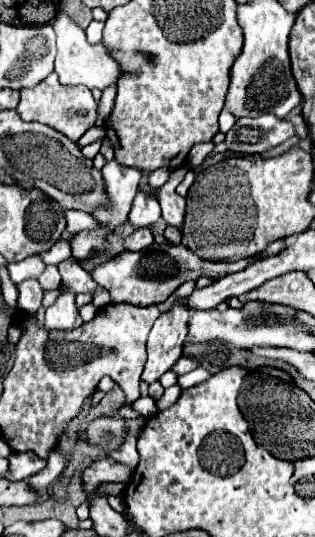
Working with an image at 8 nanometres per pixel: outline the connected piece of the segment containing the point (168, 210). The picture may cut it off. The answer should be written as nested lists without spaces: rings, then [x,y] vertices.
[[[181,167],[177,171],[171,171],[171,177],[169,181],[159,187],[153,197],[159,201],[161,205],[161,213],[163,213],[163,219],[167,221],[167,225],[173,225],[173,227],[181,227],[181,221],[185,217],[185,199],[181,195],[175,193],[175,187],[179,185],[179,181],[185,177],[187,169]]]

